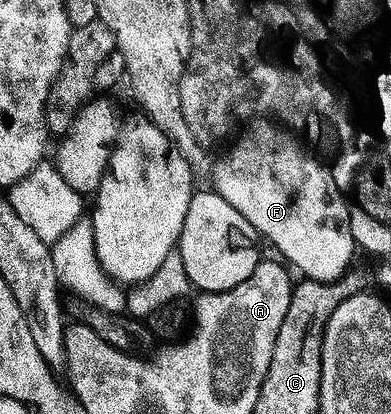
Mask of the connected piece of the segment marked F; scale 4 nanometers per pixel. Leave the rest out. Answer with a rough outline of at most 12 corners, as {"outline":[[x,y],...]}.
{"outline":[[273,122],[215,167],[215,192],[307,280],[358,247],[331,171]]}

